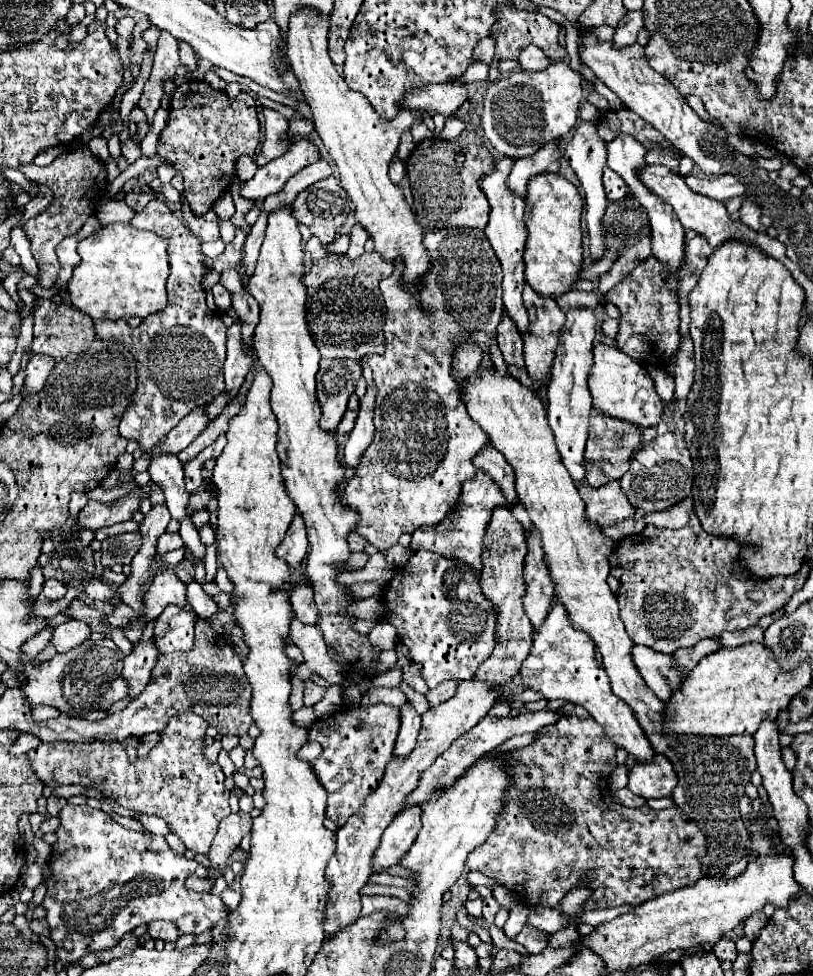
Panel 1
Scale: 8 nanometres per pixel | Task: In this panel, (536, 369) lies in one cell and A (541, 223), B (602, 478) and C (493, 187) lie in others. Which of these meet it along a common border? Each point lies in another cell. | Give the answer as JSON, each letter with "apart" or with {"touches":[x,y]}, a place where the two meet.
{"A":{"touches":[537,292]},"B":"apart","C":{"touches":[526,309]}}

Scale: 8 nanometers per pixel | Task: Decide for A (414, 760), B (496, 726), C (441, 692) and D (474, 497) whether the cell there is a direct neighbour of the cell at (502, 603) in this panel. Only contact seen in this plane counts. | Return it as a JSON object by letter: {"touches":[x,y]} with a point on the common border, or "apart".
{"A":{"touches":[486,682]},"B":"apart","C":"apart","D":{"touches":[484,534]}}

